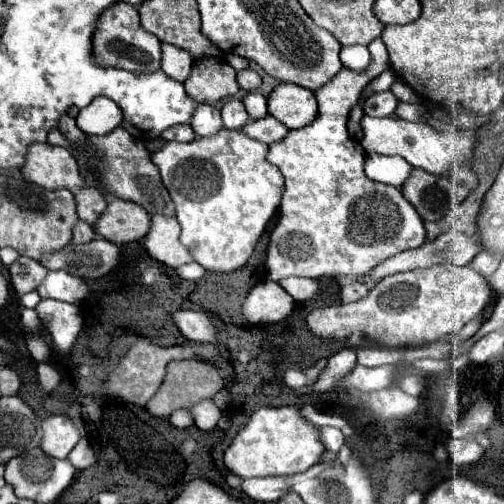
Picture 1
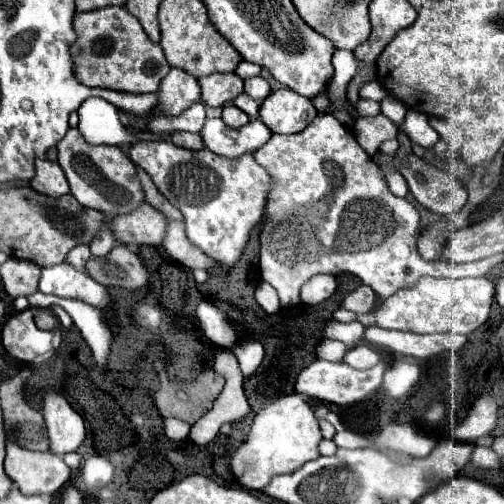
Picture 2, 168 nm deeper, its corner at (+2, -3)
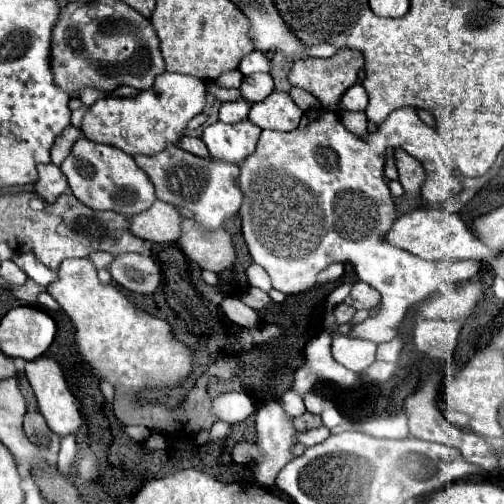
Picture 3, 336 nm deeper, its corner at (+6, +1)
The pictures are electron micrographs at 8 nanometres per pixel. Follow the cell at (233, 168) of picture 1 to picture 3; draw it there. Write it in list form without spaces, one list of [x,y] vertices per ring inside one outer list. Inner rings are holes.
[[[167,145],[167,149],[155,155],[133,155],[133,159],[155,185],[157,199],[193,211],[193,219],[203,231],[211,233],[223,229],[223,225],[239,213],[239,207],[243,203],[243,191],[237,185],[239,165],[225,163],[213,157],[203,159],[183,151],[177,145]]]

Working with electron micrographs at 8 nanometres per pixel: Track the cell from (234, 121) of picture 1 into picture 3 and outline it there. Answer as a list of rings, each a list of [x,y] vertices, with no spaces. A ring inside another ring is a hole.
[[[245,99],[223,103],[221,109],[219,109],[219,121],[223,121],[223,123],[239,123],[239,121],[247,119],[249,107],[251,105]]]

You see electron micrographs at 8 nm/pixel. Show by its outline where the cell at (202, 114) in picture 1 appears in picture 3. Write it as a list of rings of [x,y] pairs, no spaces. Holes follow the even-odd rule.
[[[245,119],[233,125],[217,121],[203,129],[201,139],[215,159],[227,163],[241,163],[249,153],[253,153],[259,135],[261,129],[253,125],[249,119]]]

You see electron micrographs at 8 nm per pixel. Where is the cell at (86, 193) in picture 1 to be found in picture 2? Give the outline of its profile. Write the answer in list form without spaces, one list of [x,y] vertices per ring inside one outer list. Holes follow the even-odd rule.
[[[101,229],[99,235],[93,239],[93,243],[89,245],[89,249],[91,249],[93,257],[105,257],[115,245],[117,245],[117,241],[115,241],[113,233],[109,229]]]

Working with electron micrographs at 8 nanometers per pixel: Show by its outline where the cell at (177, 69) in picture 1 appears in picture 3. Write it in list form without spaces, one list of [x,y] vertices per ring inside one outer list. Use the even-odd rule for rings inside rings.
[[[165,71],[155,77],[151,89],[141,91],[137,97],[109,97],[91,105],[83,121],[83,135],[95,143],[109,143],[129,155],[153,155],[165,145],[177,143],[189,119],[201,113],[205,105],[207,87],[201,79]]]

